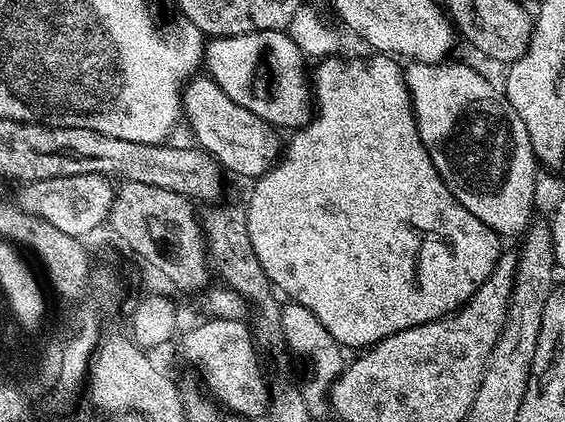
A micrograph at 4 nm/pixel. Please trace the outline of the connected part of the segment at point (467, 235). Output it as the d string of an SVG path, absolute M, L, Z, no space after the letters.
M379 52L369 55L369 58L328 56L317 65L321 66L317 68L316 74L314 70L315 110L311 119L293 133L296 135L289 142L287 139L276 165L251 183L252 195L246 199L250 241L258 256L258 263L265 269L273 287L280 294L284 293L285 299L308 308L322 322L322 327L330 332L330 336L344 348L375 346L386 336L397 334L400 330L423 322L433 322L445 314L454 313L480 287L482 280L486 280L488 271L494 268L502 253L501 247L496 247L497 234L482 224L478 216L466 212L450 188L446 188L442 176L438 176L418 136L416 118L412 114L412 98L408 95L406 74L402 66L400 70L401 63L395 57Z

